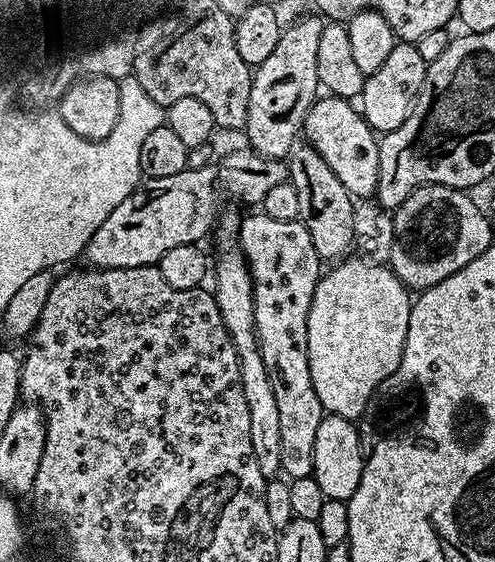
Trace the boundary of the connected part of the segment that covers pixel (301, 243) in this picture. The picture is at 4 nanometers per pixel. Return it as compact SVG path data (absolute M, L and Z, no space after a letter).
M261 212L241 219L238 244L250 265L250 279L254 281L254 330L258 334L264 368L268 368L268 380L272 380L276 409L280 412L282 474L287 479L308 478L314 473L316 431L324 417L320 396L316 396L316 388L312 388L312 372L308 372L308 312L312 308L312 296L320 277L320 259L312 245L312 236L308 236L308 228L301 220L272 220L272 216Z

